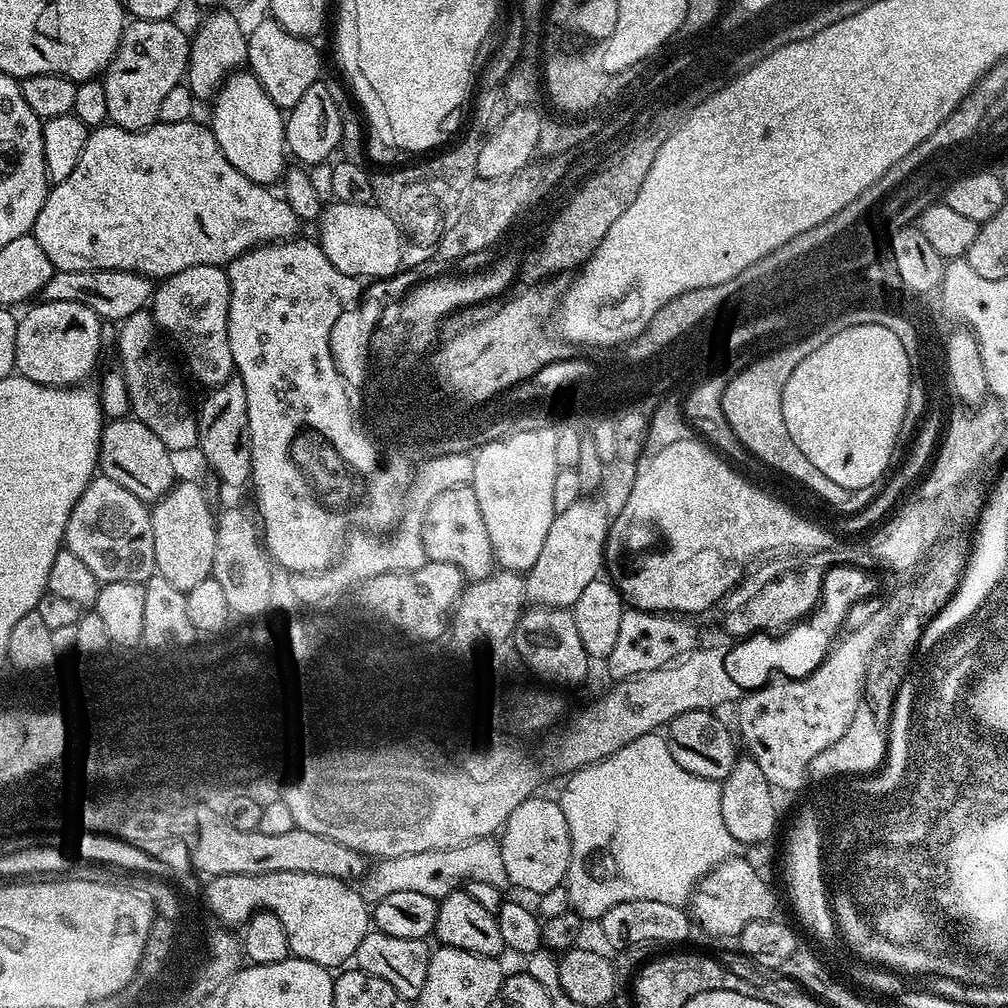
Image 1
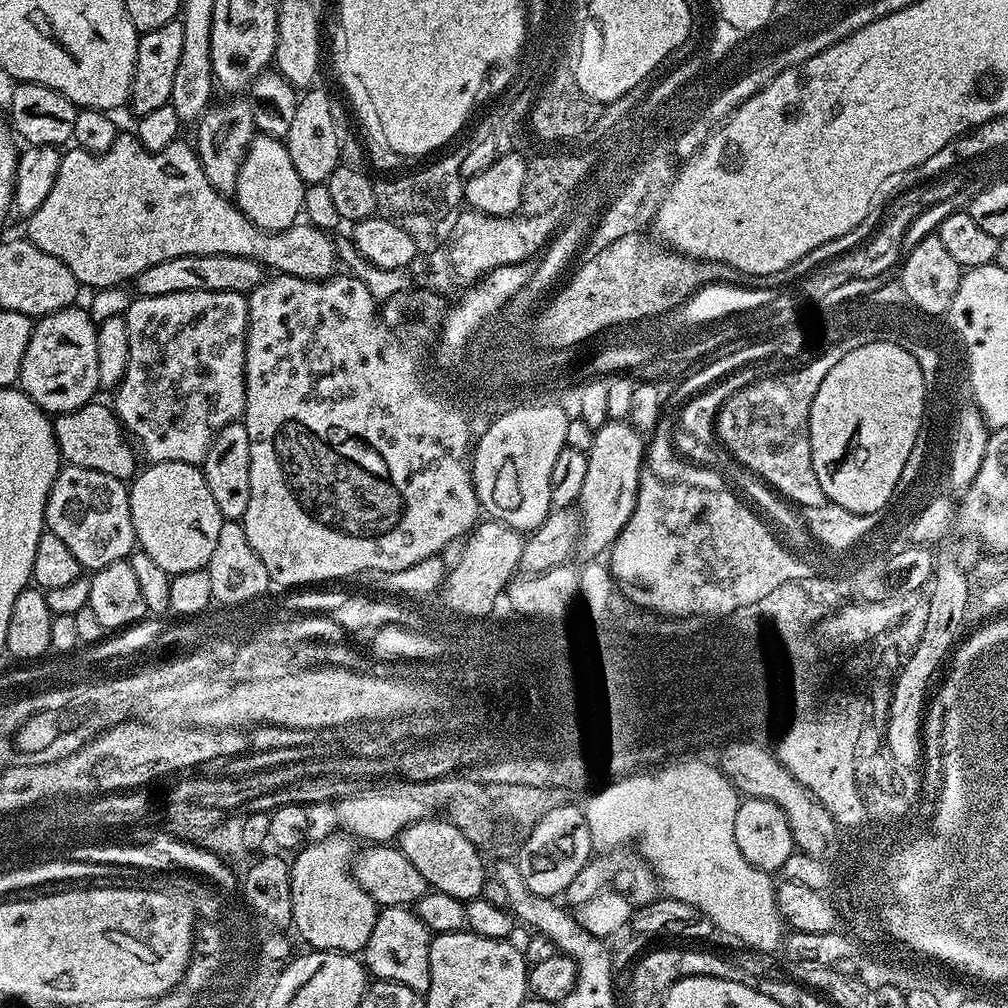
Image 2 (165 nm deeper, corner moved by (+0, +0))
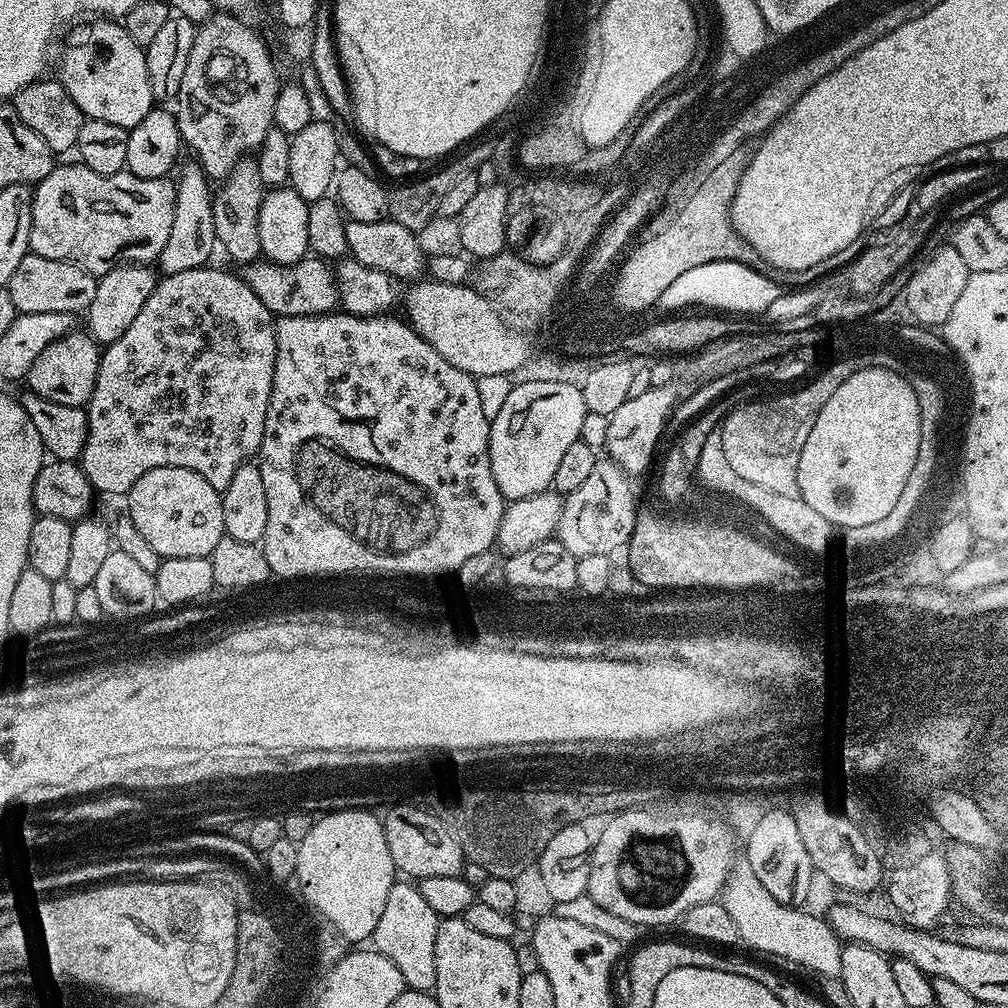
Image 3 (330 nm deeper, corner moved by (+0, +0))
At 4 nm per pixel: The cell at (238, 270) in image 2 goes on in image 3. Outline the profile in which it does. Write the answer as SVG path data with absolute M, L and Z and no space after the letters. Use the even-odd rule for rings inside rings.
M261 258L243 265L242 277L246 286L258 294L262 306L266 306L266 310L270 310L276 318L325 316L338 304L338 285L333 269L320 258L305 258L297 264L275 264L273 260Z

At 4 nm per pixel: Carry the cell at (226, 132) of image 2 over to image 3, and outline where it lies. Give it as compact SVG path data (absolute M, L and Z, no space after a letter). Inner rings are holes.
M245 158L236 163L234 170L230 170L225 180L219 181L212 197L216 243L221 249L224 247L225 254L237 266L251 264L252 261L261 259L258 210L262 210L265 191L262 174L258 174L255 159Z

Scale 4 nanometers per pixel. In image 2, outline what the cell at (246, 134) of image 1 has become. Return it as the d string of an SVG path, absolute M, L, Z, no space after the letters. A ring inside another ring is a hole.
M253 136L238 174L234 203L244 211L244 216L267 232L281 232L297 223L304 210L304 180L290 162L287 143L275 136Z

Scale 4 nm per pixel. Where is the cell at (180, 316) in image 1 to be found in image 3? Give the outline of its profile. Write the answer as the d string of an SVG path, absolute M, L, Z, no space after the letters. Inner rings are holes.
M205 266L182 273L161 275L154 286L154 294L146 298L142 311L130 322L126 334L118 338L118 342L107 345L101 351L98 378L94 382L92 397L88 399L86 411L88 413L88 433L86 446L82 450L78 461L80 469L86 474L93 489L97 493L105 492L108 496L123 497L132 489L134 482L142 478L144 472L149 472L162 466L174 466L194 470L194 474L202 474L214 490L223 494L226 486L230 486L230 478L234 478L234 470L238 466L249 463L259 453L262 446L262 434L266 430L266 410L270 406L270 390L274 386L274 358L276 357L276 320L266 306L262 306L258 294L246 286L241 275L223 272L220 268Z

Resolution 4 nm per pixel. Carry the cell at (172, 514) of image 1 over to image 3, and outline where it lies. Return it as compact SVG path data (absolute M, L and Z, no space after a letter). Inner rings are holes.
M162 466L144 472L142 478L134 482L134 486L126 494L126 514L132 519L134 526L138 526L142 538L146 538L150 547L163 559L211 557L214 546L218 546L218 542L225 535L220 497L221 493L216 492L214 486L210 486L210 482L202 478L202 474L194 474L194 470L185 468Z

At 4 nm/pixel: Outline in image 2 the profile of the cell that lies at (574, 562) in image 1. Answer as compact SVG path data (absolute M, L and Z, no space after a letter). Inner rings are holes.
M609 419L601 428L593 431L592 448L587 452L586 482L582 485L578 501L578 515L582 525L578 544L589 552L589 557L599 557L600 551L612 545L617 534L626 526L638 494L645 447L645 437L623 420Z

